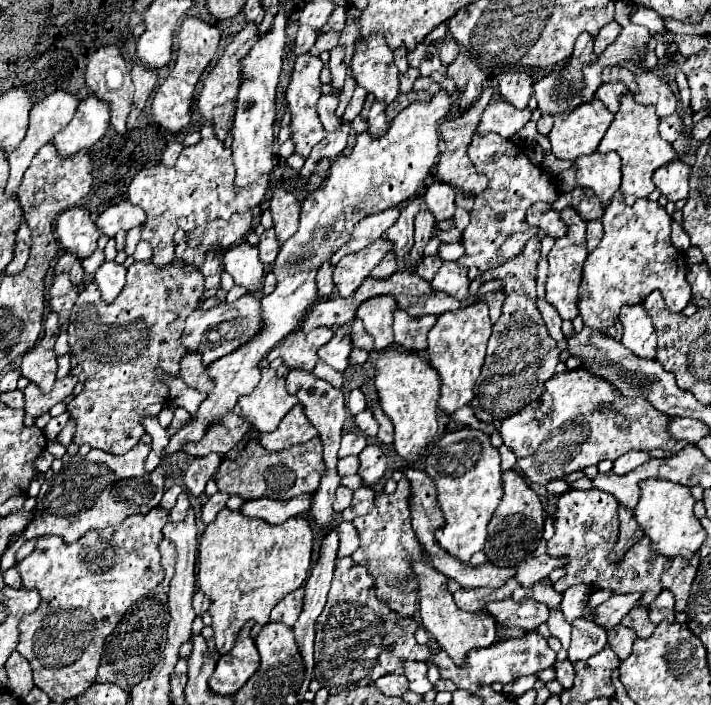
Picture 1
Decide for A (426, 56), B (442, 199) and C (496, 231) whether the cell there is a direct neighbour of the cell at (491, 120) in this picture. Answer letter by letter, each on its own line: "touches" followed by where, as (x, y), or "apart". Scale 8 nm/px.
A: apart
B: apart
C: touches (490, 133)

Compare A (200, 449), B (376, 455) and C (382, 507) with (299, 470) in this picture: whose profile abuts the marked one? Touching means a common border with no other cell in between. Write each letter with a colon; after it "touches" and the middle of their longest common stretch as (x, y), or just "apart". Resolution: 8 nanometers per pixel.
A: touches (236, 443)
B: apart
C: apart

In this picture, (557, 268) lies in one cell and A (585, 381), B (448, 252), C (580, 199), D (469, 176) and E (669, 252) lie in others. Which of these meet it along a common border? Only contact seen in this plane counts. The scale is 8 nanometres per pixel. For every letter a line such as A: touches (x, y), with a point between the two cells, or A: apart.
A: apart
B: apart
C: touches (574, 210)
D: apart
E: touches (579, 284)

